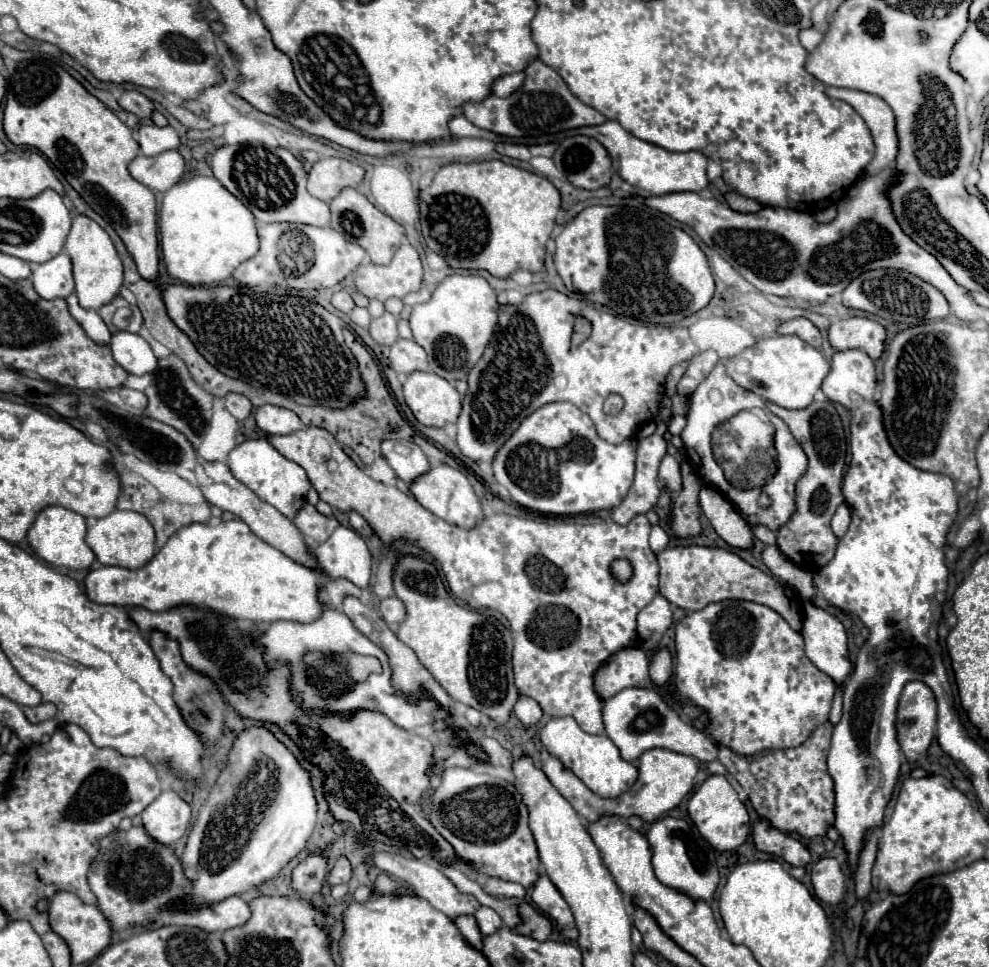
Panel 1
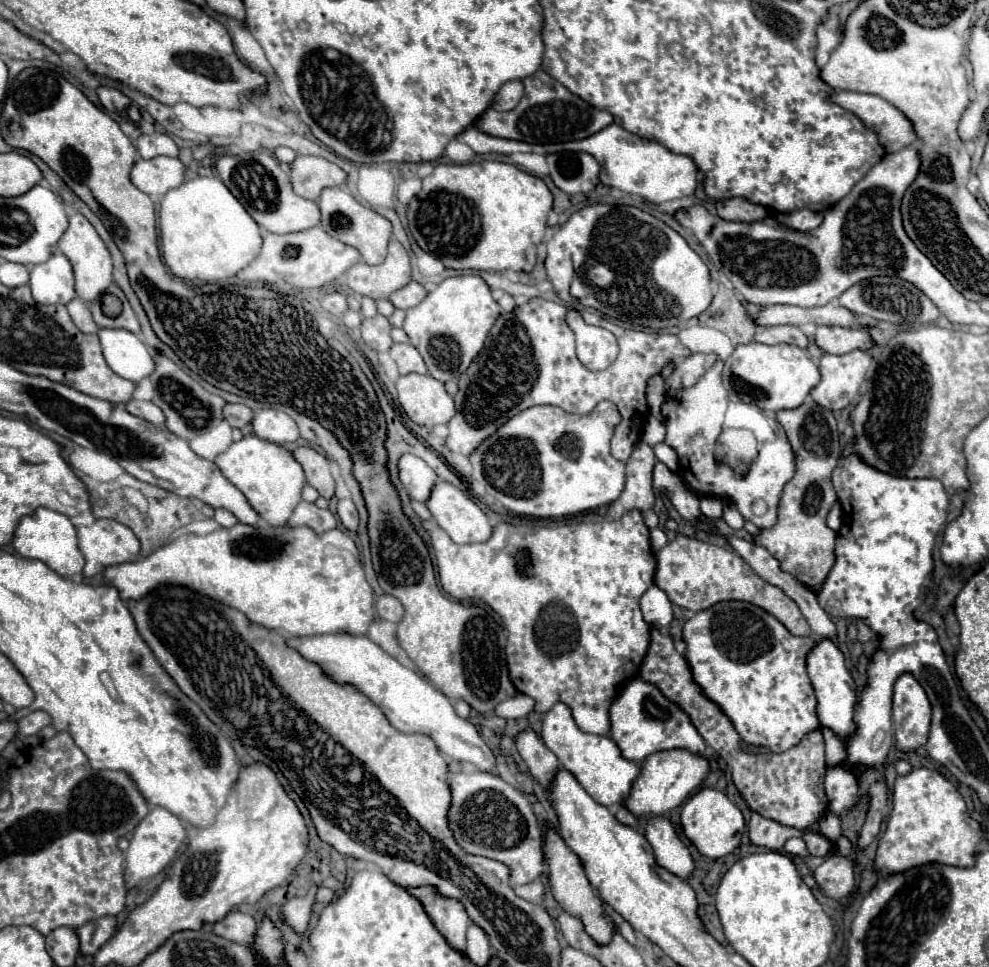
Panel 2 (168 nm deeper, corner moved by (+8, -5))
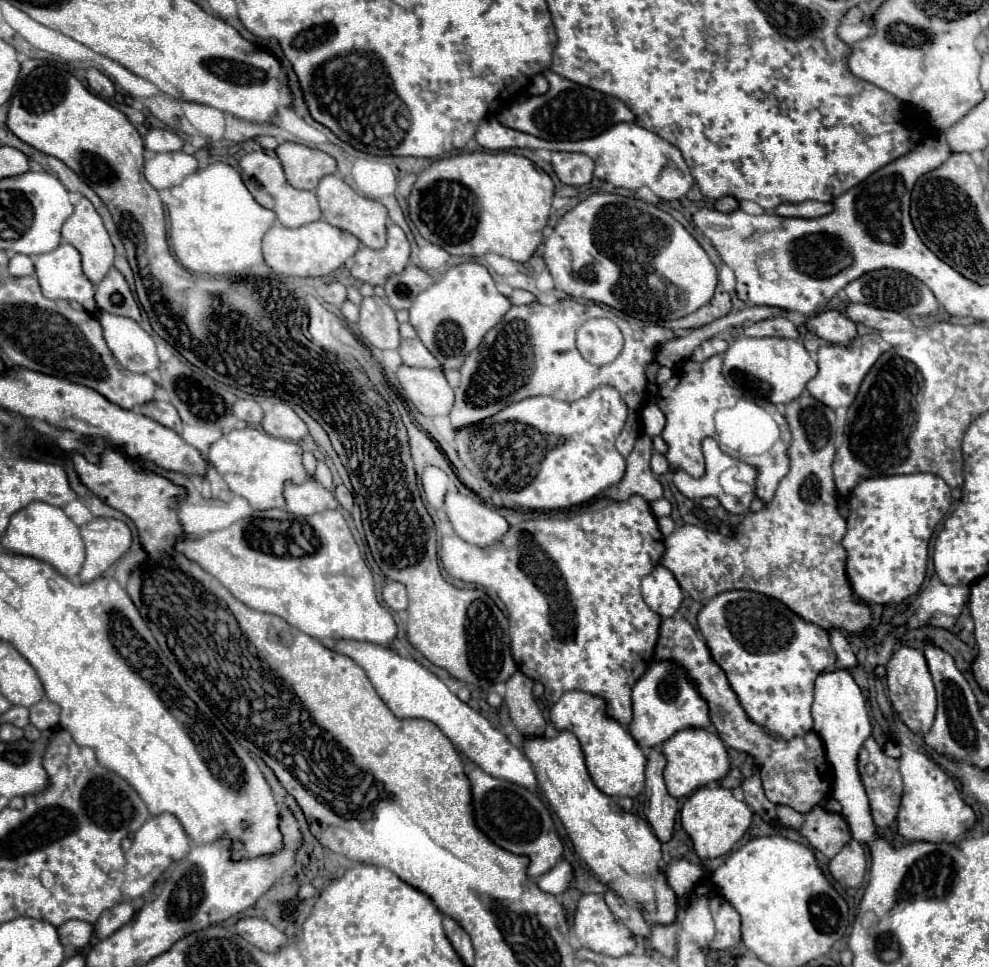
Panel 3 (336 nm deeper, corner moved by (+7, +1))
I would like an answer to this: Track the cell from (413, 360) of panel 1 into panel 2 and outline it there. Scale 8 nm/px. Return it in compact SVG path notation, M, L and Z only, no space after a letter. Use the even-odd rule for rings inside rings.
M394 343L390 347L390 357L398 365L400 375L408 375L408 373L422 373L424 375L426 373L426 365L424 365L422 355L410 343Z

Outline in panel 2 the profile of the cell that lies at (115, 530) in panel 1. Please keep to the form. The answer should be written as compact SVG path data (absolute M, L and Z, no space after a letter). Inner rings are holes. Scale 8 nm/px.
M98 519L88 527L78 527L78 547L86 559L86 577L102 573L108 565L140 557L140 541L134 531L114 519Z

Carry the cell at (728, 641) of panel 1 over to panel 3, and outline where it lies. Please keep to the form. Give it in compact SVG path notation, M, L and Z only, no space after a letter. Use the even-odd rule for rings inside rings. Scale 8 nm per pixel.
M755 591L719 593L699 611L697 621L701 635L707 639L707 647L711 649L713 659L727 673L731 689L737 693L739 703L755 723L759 723L763 729L769 729L771 733L775 731L783 739L793 739L813 731L811 703L815 679L821 673L837 669L837 657L825 629L817 627L815 623L803 621L785 603Z

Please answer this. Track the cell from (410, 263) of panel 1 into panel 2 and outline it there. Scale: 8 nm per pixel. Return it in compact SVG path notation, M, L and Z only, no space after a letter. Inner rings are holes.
M394 239L388 247L388 257L380 265L356 263L346 273L348 287L362 297L388 299L392 291L398 291L408 283L410 277L410 257L406 249Z

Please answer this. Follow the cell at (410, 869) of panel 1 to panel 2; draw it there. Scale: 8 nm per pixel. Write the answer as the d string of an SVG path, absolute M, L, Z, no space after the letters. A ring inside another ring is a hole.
M408 887L408 893L420 899L436 929L448 939L448 943L462 951L466 949L466 929L470 925L468 913L458 899L444 899L436 887Z

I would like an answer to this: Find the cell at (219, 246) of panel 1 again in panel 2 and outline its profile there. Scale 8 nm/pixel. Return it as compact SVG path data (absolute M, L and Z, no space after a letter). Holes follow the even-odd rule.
M196 177L180 187L168 191L160 203L160 243L162 257L172 275L190 283L216 283L220 279L234 277L250 261L254 261L262 247L260 227L246 213L240 201L226 189L218 177Z

